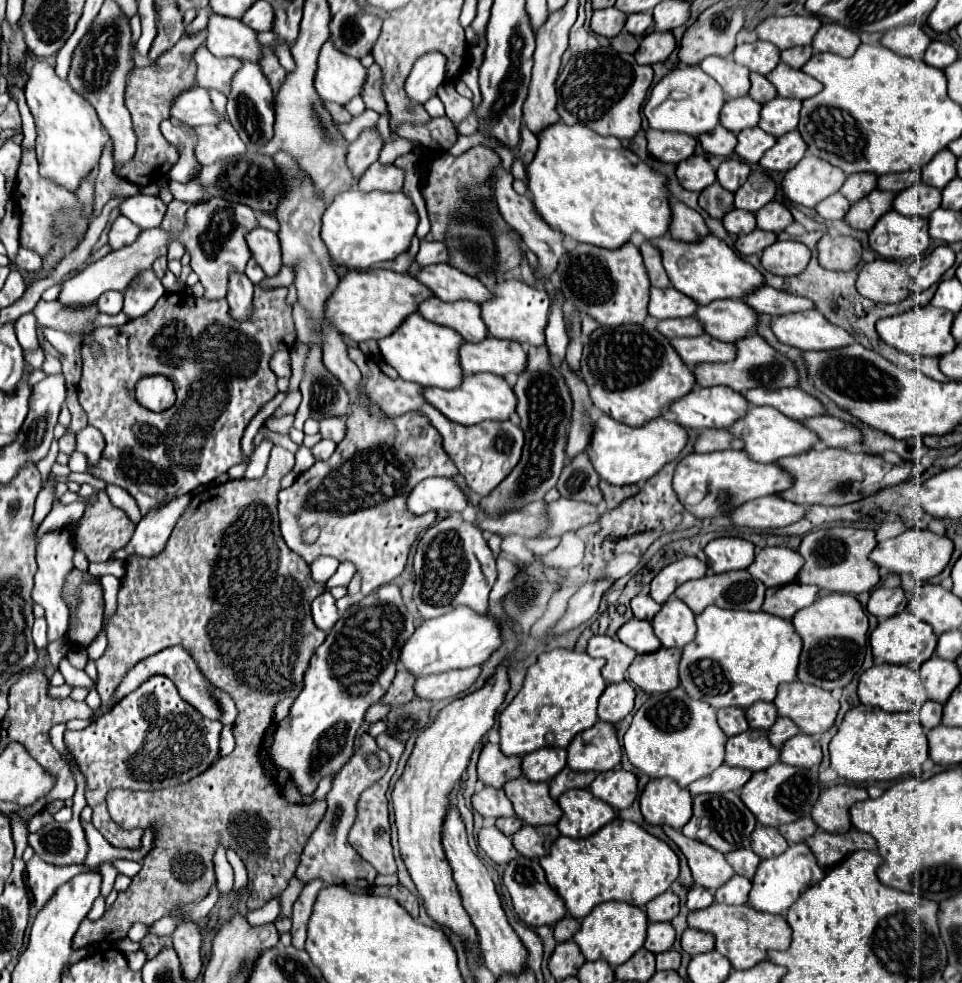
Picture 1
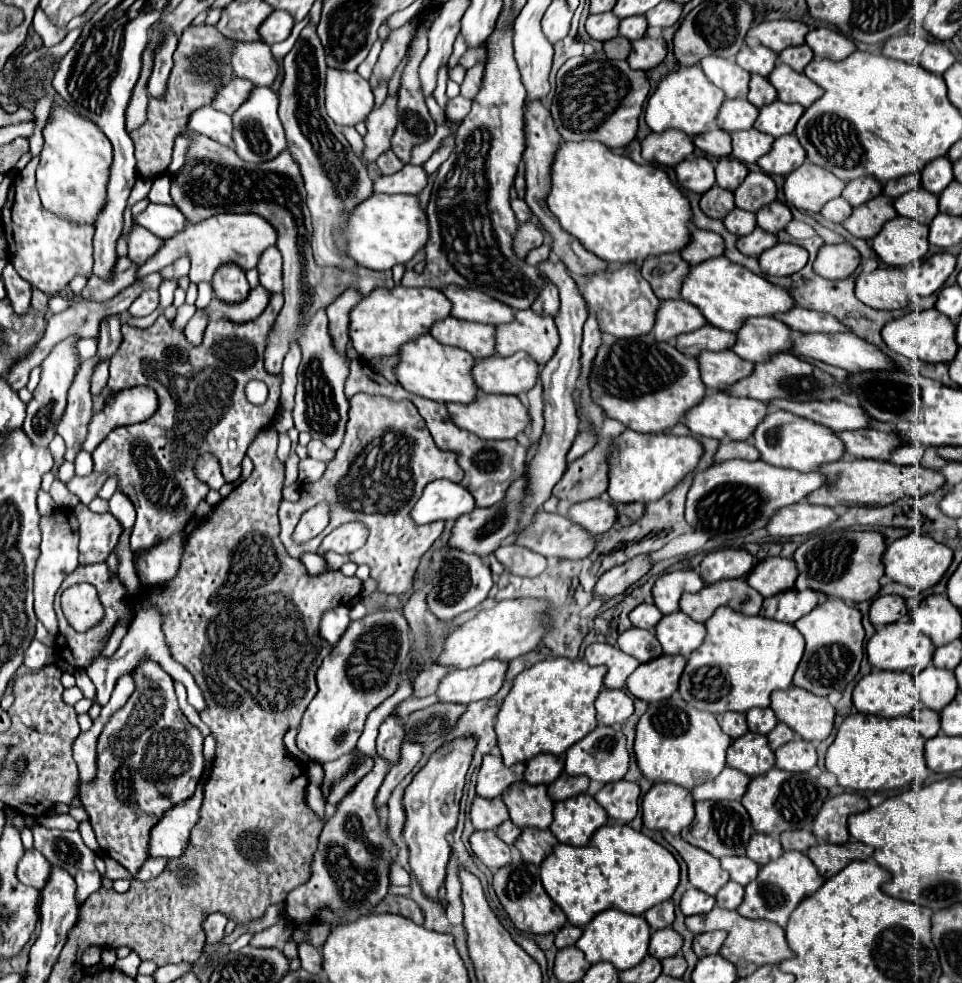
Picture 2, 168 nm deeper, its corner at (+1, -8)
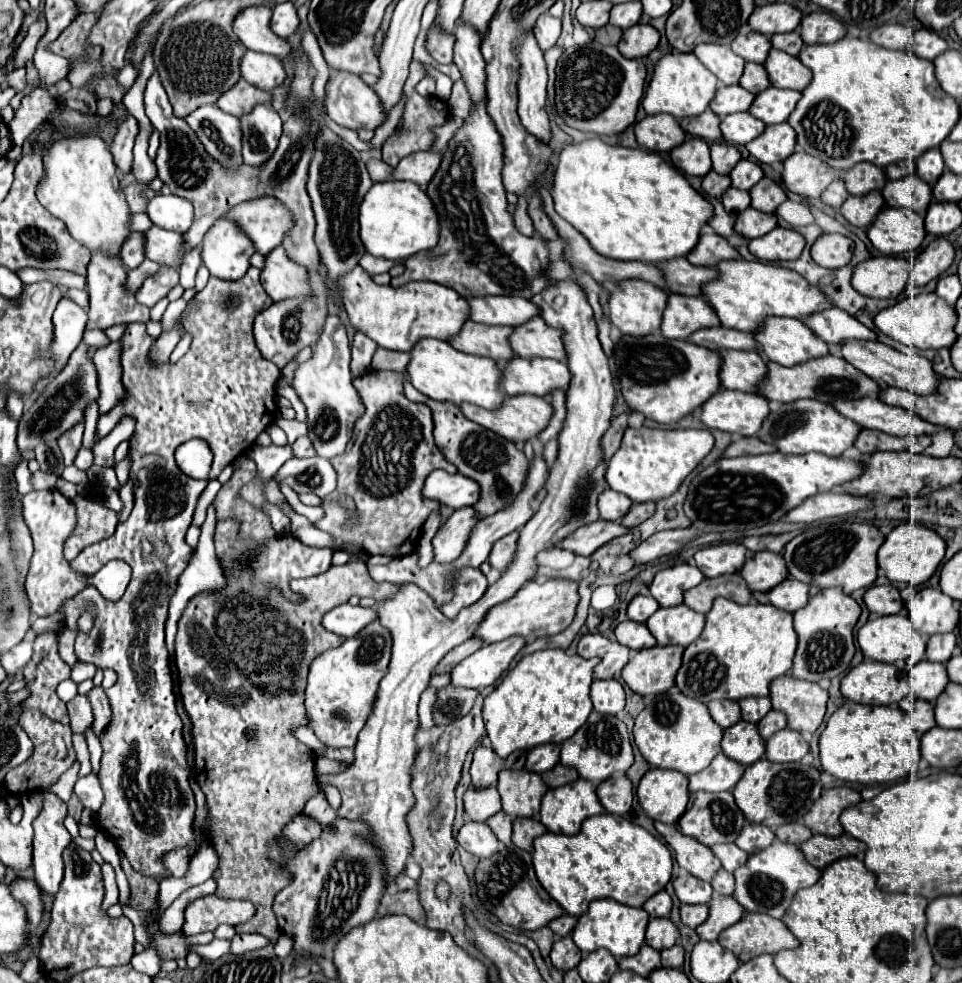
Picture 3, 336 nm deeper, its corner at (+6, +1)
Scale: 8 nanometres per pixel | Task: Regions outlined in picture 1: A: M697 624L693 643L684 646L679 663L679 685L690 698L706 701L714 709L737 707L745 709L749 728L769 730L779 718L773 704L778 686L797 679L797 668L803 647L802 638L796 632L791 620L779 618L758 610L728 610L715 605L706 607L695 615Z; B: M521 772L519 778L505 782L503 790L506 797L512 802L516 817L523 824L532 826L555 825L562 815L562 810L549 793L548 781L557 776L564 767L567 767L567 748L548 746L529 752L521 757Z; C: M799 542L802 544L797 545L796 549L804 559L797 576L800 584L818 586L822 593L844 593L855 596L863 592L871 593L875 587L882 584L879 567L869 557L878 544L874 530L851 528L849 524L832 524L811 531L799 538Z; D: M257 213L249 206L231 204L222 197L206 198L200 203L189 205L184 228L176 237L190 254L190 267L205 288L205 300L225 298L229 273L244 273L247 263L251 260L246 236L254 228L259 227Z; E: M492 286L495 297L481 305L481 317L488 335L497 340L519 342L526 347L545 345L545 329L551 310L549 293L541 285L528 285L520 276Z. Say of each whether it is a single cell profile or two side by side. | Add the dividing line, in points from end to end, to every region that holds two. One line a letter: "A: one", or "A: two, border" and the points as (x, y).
A: two, border (772, 702), (758, 700), (745, 709)
B: two, border (522, 775), (533, 781), (545, 781), (547, 783)
C: one
D: one
E: one

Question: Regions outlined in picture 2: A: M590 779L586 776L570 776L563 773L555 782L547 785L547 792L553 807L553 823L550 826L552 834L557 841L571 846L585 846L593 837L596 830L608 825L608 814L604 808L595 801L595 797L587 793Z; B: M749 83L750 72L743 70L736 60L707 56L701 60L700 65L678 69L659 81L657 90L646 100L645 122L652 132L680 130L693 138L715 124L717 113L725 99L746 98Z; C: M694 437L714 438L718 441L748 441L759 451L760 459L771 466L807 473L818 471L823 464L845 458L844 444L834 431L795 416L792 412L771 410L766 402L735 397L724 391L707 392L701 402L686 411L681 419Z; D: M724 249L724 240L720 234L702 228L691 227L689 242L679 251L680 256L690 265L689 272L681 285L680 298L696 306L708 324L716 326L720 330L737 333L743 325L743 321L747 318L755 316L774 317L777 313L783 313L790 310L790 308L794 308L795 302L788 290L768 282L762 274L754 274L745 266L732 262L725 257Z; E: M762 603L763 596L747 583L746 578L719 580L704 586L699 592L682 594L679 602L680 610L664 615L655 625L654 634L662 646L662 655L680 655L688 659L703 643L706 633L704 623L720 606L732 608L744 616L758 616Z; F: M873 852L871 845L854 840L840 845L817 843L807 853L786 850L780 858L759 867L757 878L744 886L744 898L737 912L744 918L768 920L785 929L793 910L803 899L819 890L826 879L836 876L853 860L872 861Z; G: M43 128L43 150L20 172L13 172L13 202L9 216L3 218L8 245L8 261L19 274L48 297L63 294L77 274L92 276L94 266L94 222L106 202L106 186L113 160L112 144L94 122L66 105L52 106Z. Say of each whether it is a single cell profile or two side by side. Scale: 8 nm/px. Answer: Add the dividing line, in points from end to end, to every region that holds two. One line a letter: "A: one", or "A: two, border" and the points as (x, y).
A: two, border (586, 793), (581, 792), (554, 803)
B: two, border (700, 65), (704, 75), (723, 92), (726, 98)
C: two, border (768, 409), (754, 428), (751, 439)
D: two, border (723, 255), (709, 257), (690, 266)
E: two, border (680, 608), (694, 621), (703, 623)
F: two, border (806, 853), (817, 871), (825, 879)
G: two, border (39, 157), (35, 171), (35, 187), (42, 204), (62, 217), (93, 225)

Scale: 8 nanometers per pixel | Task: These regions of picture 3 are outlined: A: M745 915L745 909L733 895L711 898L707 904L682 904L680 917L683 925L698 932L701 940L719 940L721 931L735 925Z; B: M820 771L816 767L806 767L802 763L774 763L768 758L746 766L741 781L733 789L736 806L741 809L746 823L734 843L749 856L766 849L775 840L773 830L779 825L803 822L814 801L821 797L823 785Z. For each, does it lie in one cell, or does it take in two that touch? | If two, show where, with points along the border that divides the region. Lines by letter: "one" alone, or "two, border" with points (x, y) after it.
A: two, border (707, 904), (706, 918), (694, 929)
B: two, border (746, 822), (758, 822), (773, 829)

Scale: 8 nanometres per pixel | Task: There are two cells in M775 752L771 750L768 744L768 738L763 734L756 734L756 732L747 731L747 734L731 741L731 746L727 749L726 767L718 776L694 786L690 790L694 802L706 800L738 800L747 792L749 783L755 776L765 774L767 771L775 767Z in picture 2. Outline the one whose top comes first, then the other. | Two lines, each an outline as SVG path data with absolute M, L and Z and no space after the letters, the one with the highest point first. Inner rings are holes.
M747 731L747 734L731 741L727 749L726 766L739 770L751 778L765 774L775 767L775 752L763 734Z
M726 766L713 780L694 786L690 793L694 802L706 800L741 801L751 780L752 778L747 774Z

